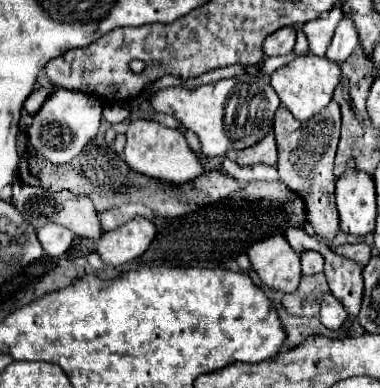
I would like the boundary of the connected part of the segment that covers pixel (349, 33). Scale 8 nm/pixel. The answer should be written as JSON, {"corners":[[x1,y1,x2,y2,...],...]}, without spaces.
{"corners":[[343,16,335,30,331,46,327,50,327,58,333,62,345,62,353,54,357,44,359,44,359,36,357,36,355,24,353,20,349,20,349,16]]}

